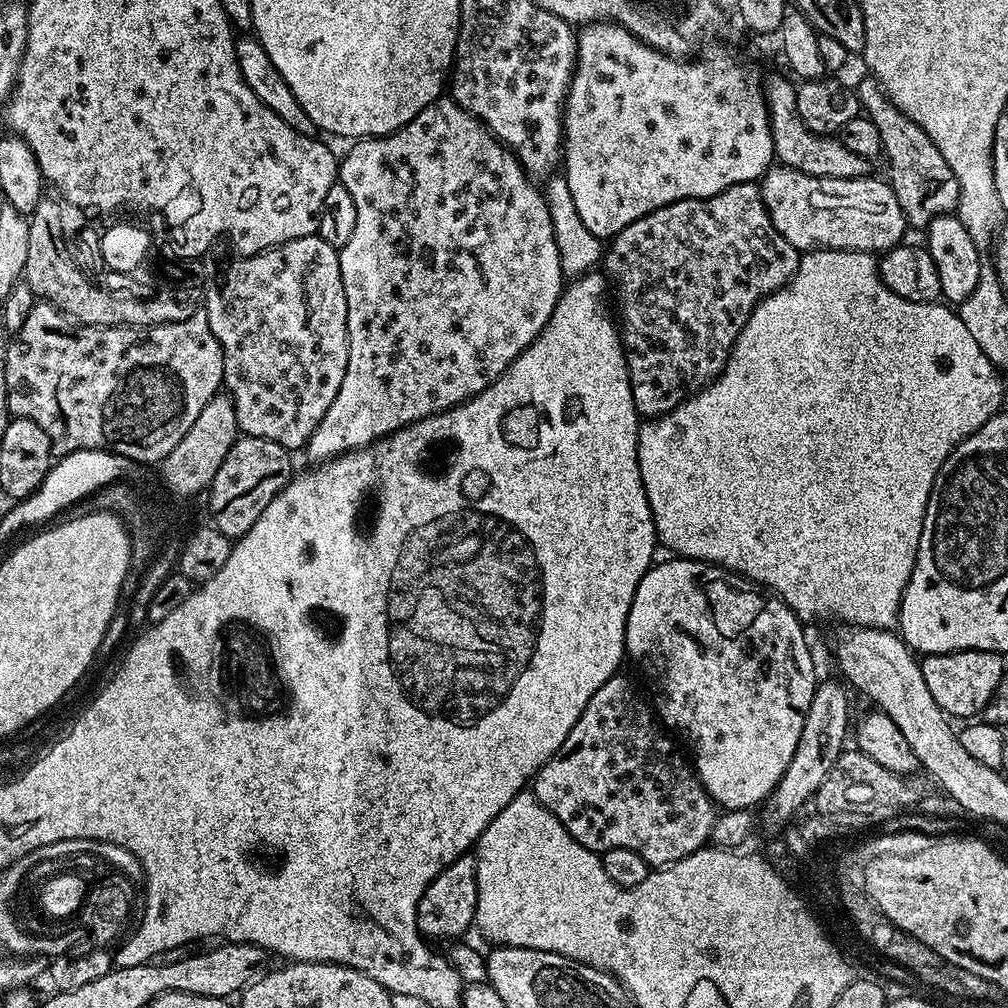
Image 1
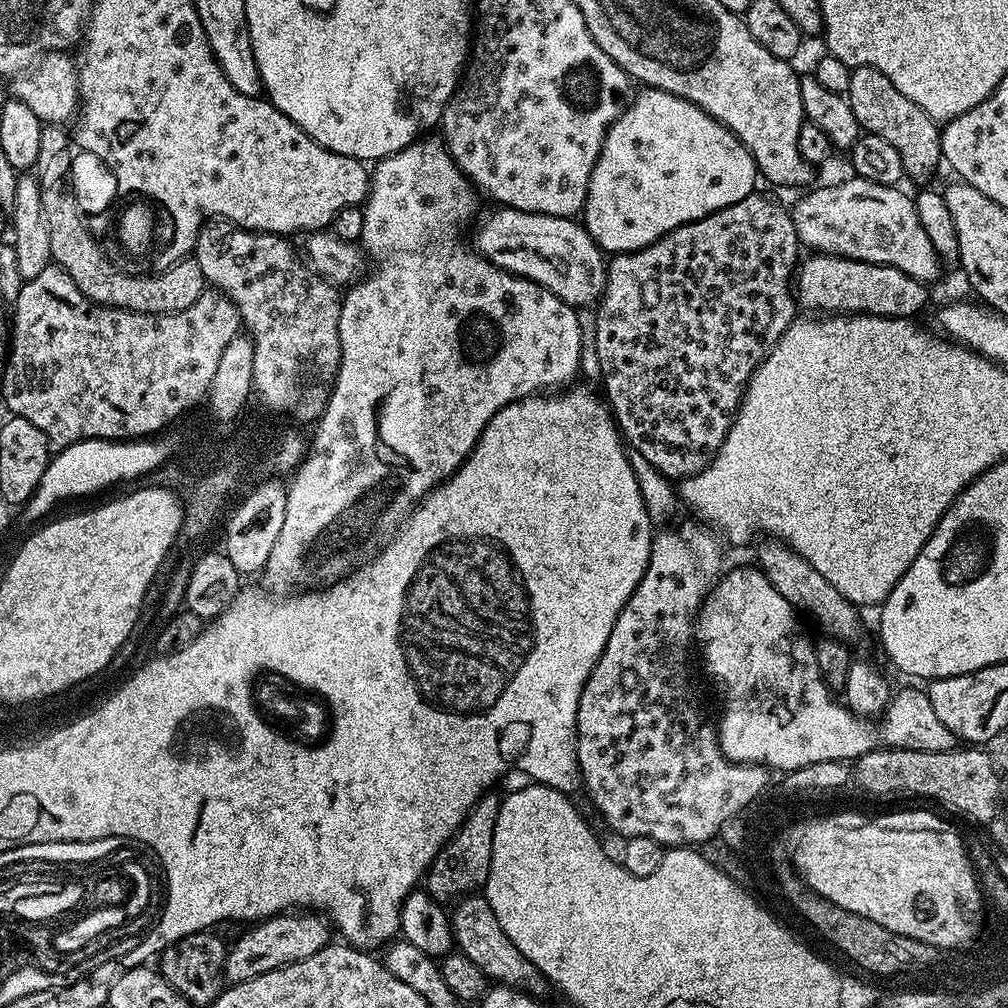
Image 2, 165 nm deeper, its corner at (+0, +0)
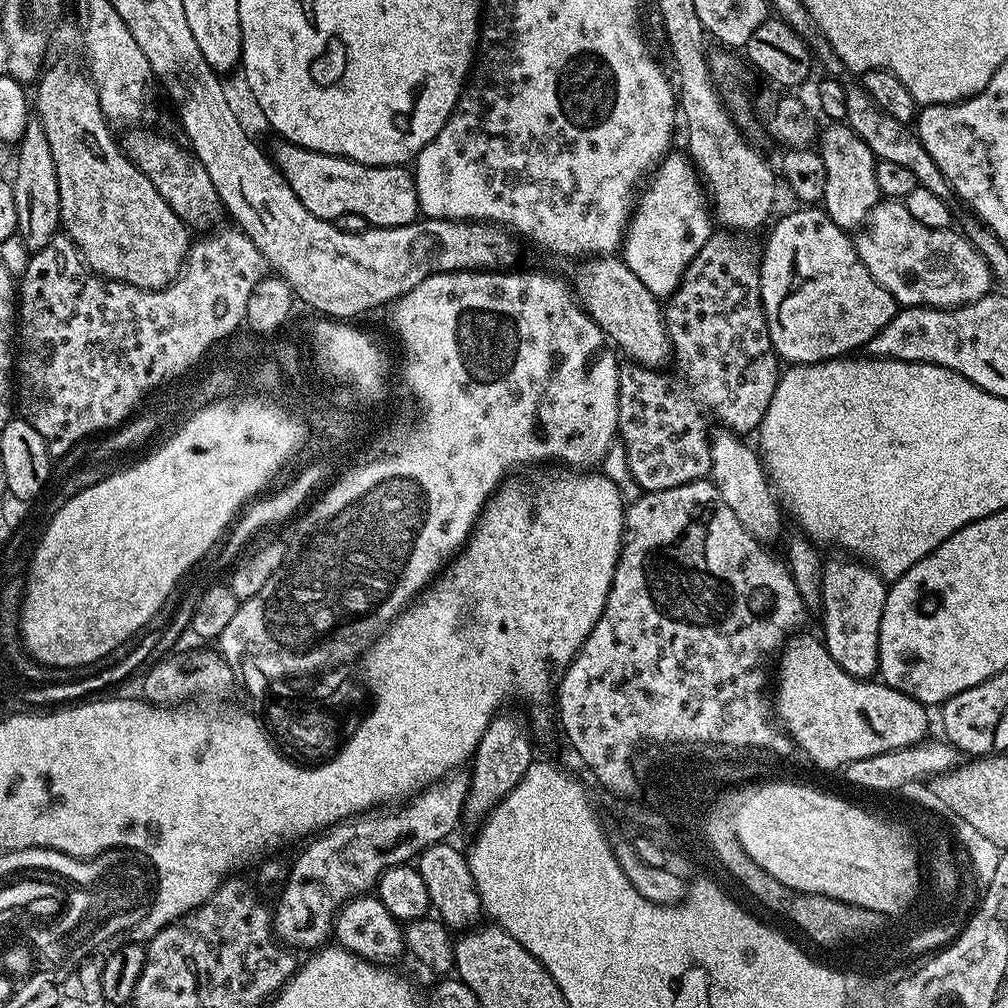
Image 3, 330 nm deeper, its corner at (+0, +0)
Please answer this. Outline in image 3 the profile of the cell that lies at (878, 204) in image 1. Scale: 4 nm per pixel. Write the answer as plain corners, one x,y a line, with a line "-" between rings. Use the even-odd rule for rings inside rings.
884,198
881,199
879,204
874,205
866,223
855,233
854,243
856,245
856,253
862,258
866,270
870,270
872,277
896,299
897,305
909,308
958,308
963,304
978,302
978,298
987,296
993,291
992,283
994,283
994,277
990,266
986,262
986,258
982,258
982,254
972,245
972,241
968,239
967,235
960,233
959,236
956,230
952,228
927,228
922,226
922,222
918,222
918,218
914,218
914,214
910,214
910,210
901,201

